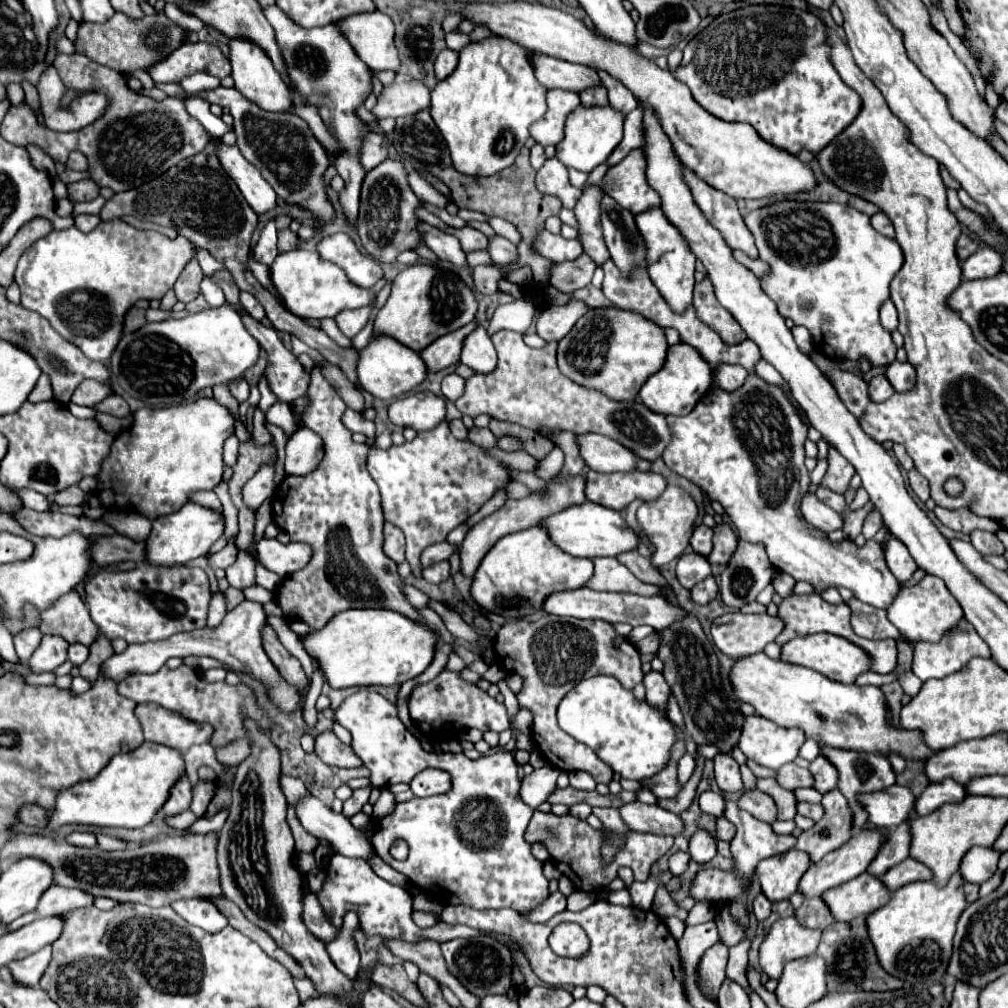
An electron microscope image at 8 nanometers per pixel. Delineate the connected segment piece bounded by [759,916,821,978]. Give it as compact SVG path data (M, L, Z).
M795 916L777 920L759 948L761 970L769 978L779 978L787 962L813 954L819 944L819 938L821 930L801 926Z

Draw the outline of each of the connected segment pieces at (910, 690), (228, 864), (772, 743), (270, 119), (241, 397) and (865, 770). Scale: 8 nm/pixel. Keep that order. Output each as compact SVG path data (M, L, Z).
M903 672L899 676L899 682L901 682L905 694L909 694L909 696L915 696L921 690L921 684L923 684L921 680L917 680L917 676L913 676L913 672Z
M247 718L245 728L251 740L251 754L235 770L229 820L219 832L217 862L223 894L303 966L319 994L347 992L351 990L351 980L343 972L337 972L335 964L329 960L325 942L315 938L303 922L301 876L293 864L293 836L285 820L287 800L281 792L281 784L277 784L281 778L281 754L271 736L257 728L255 720Z
M747 716L739 740L741 752L767 768L781 768L793 762L799 754L805 734L797 728L781 728L763 716Z
M235 88L211 90L207 94L211 104L229 106L233 116L233 132L237 136L237 146L241 154L261 170L263 178L271 184L281 200L287 204L299 204L307 208L319 224L329 224L335 220L335 206L327 196L327 184L323 180L325 170L329 168L329 152L317 144L313 132L309 132L309 124L299 120L293 112L265 112L257 108L251 100L245 100Z
M237 380L237 382L231 384L231 392L239 402L245 402L247 394L249 394L249 384L245 380Z
M823 748L821 754L825 754L829 758L829 762L833 762L835 768L839 770L839 784L837 786L843 792L843 796L849 800L849 808L853 812L853 830L863 830L863 826L869 822L867 820L869 816L857 796L879 792L879 790L885 790L895 784L895 772L893 772L889 760L885 756L877 756L877 754L859 754L859 752L837 750L837 748Z

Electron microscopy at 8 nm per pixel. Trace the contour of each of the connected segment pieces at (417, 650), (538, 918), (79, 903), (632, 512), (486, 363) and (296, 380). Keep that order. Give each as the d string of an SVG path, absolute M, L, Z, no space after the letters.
M345 610L333 616L321 630L313 630L303 638L307 654L317 660L317 668L331 688L351 686L399 686L421 672L433 660L435 634L393 610Z
M557 890L539 908L521 916L529 922L539 922L541 924L541 922L547 922L551 916L555 916L557 912L563 912L563 910L565 910L565 896L561 896L561 892Z
M51 886L39 900L39 906L13 920L13 924L9 924L9 932L33 922L33 920L41 920L41 918L49 918L49 916L67 916L77 908L85 908L91 906L95 902L93 896L89 896L87 892L81 892L79 888L61 888L61 886Z
M636 500L633 501L632 504L629 504L626 508L626 523L634 531L639 529L637 527L636 511L641 504L641 500Z
M481 324L471 332L471 336L465 336L461 362L467 364L469 368L473 368L477 374L487 374L495 368L495 364L497 364L495 346L493 346L487 330Z
M233 306L233 308L237 308L249 334L253 338L257 338L257 342L269 354L269 366L267 366L265 374L267 374L273 394L281 402L295 402L297 398L305 396L305 392L309 388L311 372L305 370L303 364L297 360L297 356L281 344L281 340L277 338L277 332L273 328L267 328L261 322L253 320L241 306Z

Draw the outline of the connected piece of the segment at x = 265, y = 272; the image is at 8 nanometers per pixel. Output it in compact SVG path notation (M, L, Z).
M249 254L249 268L251 268L253 276L257 278L257 282L271 292L273 284L271 284L271 278L269 278L269 268L263 266L263 264L259 264L259 262L255 262L255 260L253 260L253 254Z

